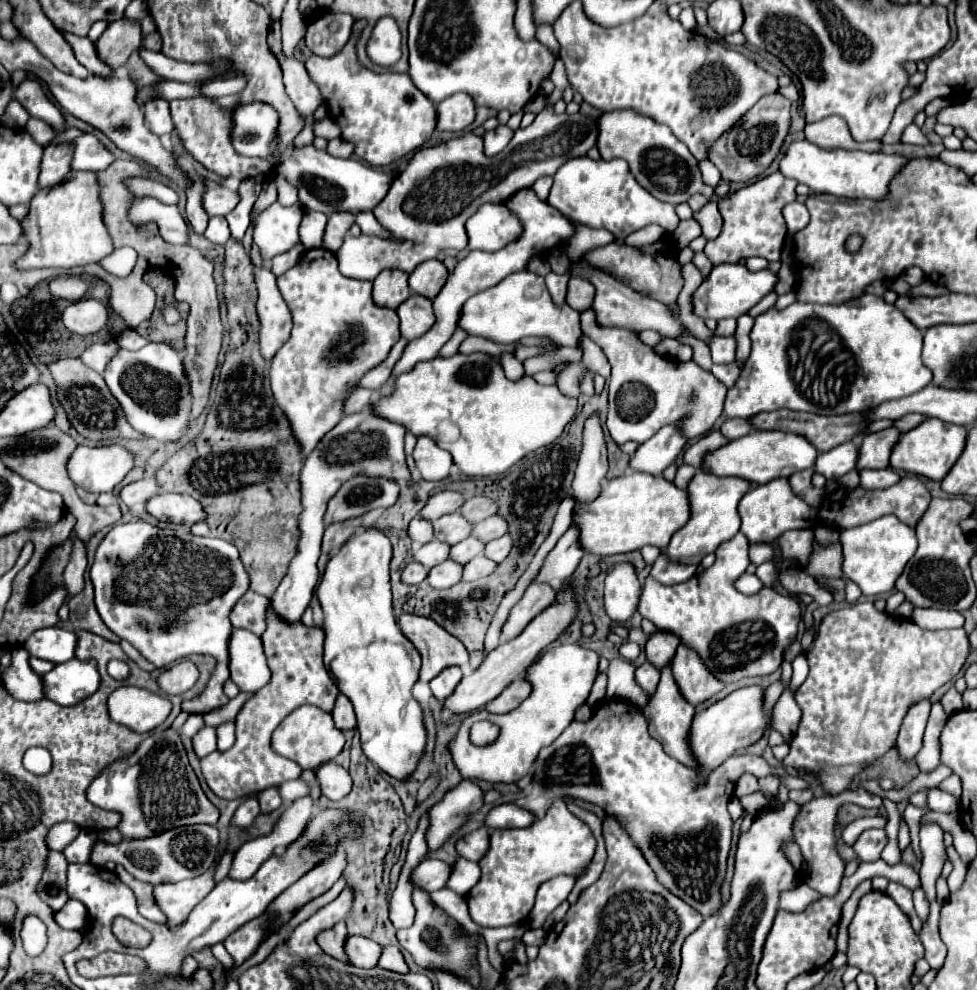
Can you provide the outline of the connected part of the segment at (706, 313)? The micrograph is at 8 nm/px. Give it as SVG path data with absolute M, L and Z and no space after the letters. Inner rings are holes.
M720 264L714 266L712 274L702 282L702 286L694 292L692 302L694 302L694 312L700 318L738 318L742 314L746 314L752 306L756 306L766 294L770 294L774 290L774 286L778 284L778 274L764 268L758 272L750 272L744 264Z

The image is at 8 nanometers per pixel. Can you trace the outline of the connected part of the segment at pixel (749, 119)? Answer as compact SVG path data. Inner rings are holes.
M780 92L766 94L756 102L738 124L734 124L714 146L708 150L708 160L716 164L716 168L722 174L722 180L730 182L748 182L756 176L760 176L770 162L780 152L782 140L788 134L790 126L790 100L786 100Z

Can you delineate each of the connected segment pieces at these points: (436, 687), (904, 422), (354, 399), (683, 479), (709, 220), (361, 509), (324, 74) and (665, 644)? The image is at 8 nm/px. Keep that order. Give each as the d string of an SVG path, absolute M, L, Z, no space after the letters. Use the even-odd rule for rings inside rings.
M450 666L430 682L430 690L438 702L444 702L454 692L460 680L462 680L462 670L458 666Z
M906 414L906 416L902 416L900 420L896 420L894 426L896 426L900 432L908 432L908 430L916 428L922 420L926 420L924 414Z
M356 388L350 392L348 400L346 400L346 406L344 406L344 412L346 414L352 414L352 412L358 412L360 408L364 408L366 404L372 402L374 398L374 390L366 390L366 388Z
M682 464L681 467L679 467L677 469L676 472L676 476L674 479L674 483L677 486L682 486L682 485L686 485L687 482L692 479L692 477L694 476L694 474L696 474L696 469L692 466L690 467L690 465L687 464Z
M714 200L706 202L698 212L694 212L694 220L702 226L702 234L708 240L714 240L722 230L722 218Z
M350 478L328 502L324 524L356 518L376 508L390 508L398 500L400 482L388 478Z
M356 20L348 44L330 58L312 54L306 60L306 70L320 88L330 116L340 124L342 138L356 144L356 156L372 166L388 166L430 138L436 128L436 108L414 86L408 74L374 74L358 62L356 42L364 26L366 20Z
M654 632L646 642L646 660L662 670L662 666L668 666L676 654L680 640L670 632Z

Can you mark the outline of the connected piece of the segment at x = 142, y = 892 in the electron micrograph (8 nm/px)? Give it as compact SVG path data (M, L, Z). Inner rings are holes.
M116 866L116 874L118 878L132 888L132 892L136 894L136 900L138 900L138 912L148 918L148 920L154 920L158 924L166 924L166 916L162 914L162 910L158 908L156 900L154 900L154 894L152 894L152 884L146 884L142 880L136 880L132 874L128 874L122 866Z

